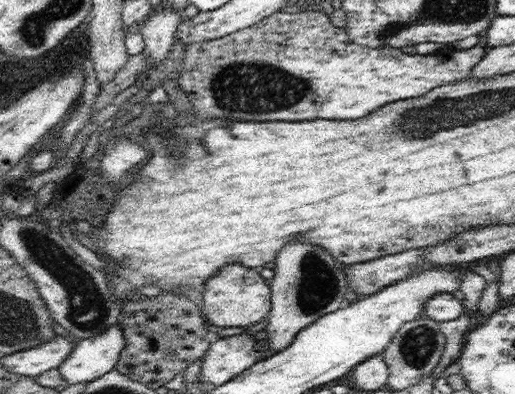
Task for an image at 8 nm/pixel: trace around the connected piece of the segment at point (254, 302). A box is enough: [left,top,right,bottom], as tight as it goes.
[203,264,271,327]

